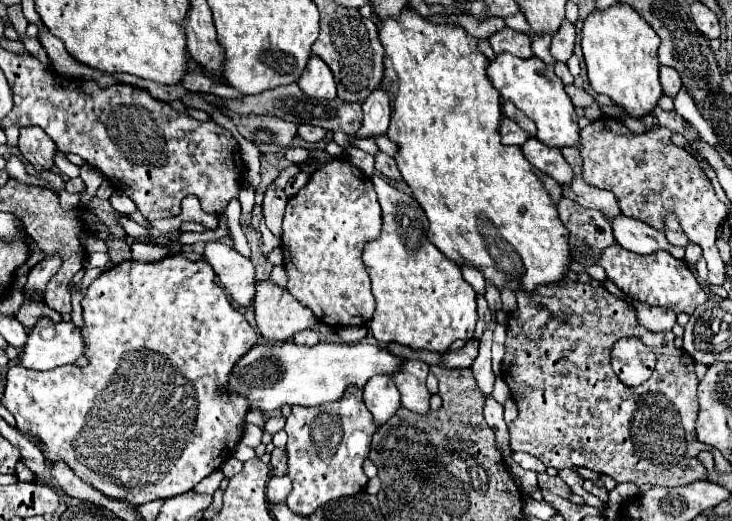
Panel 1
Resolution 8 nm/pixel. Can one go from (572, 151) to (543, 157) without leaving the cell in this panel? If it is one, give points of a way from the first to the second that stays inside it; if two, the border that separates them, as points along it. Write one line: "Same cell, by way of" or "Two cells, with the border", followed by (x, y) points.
Two cells, with the border (561, 149), (561, 152), (563, 153), (565, 160), (567, 160), (567, 162), (571, 165), (571, 168), (573, 169), (573, 172), (575, 174)

